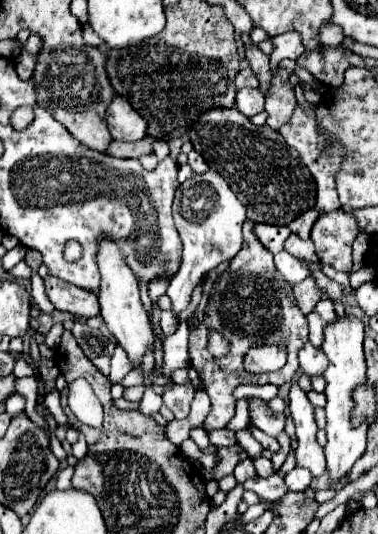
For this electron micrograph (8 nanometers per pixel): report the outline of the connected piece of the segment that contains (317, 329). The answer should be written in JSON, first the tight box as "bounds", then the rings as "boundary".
{"bounds":[307,299,337,347],"boundary":[[[321,299],[317,303],[317,307],[307,315],[309,321],[309,341],[315,347],[321,347],[323,343],[323,327],[327,323],[331,323],[337,317],[335,309],[333,309],[333,301],[331,299]]]}

